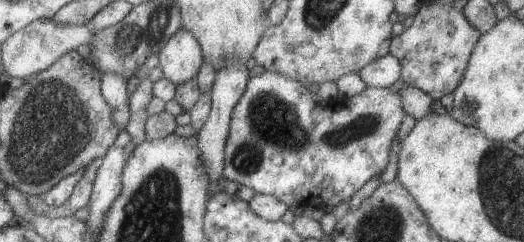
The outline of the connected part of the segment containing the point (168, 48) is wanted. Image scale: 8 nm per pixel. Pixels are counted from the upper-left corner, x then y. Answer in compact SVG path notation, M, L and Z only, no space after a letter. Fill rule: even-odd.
M183 28L169 37L157 56L162 77L175 86L196 78L204 60L199 43Z

